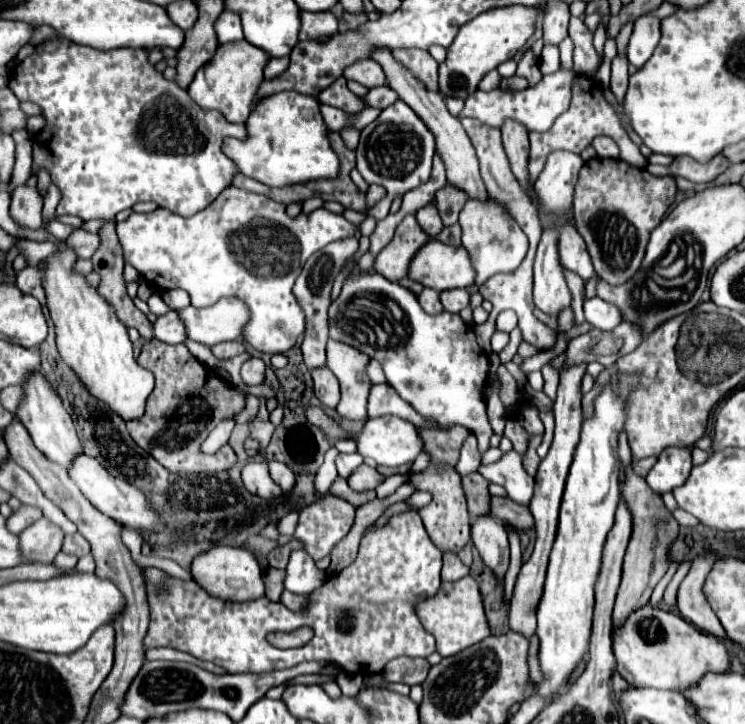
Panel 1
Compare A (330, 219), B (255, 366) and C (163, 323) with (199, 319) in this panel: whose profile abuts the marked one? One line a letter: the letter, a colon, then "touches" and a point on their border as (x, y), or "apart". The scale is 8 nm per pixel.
A: touches (228, 297)
B: apart
C: touches (182, 324)

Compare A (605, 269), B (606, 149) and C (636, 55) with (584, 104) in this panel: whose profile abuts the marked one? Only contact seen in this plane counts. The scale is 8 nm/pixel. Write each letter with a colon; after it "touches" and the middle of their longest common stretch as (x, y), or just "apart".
A: touches (629, 164)
B: touches (612, 139)
C: apart

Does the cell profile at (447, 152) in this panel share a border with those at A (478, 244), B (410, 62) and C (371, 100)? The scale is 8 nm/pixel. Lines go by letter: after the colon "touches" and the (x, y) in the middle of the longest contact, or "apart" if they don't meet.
A: touches (478, 197)
B: touches (412, 74)
C: touches (393, 90)

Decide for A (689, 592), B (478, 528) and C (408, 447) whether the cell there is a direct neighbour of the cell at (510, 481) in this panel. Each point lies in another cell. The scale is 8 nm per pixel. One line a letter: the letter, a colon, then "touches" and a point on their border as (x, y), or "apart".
A: apart
B: apart
C: apart

